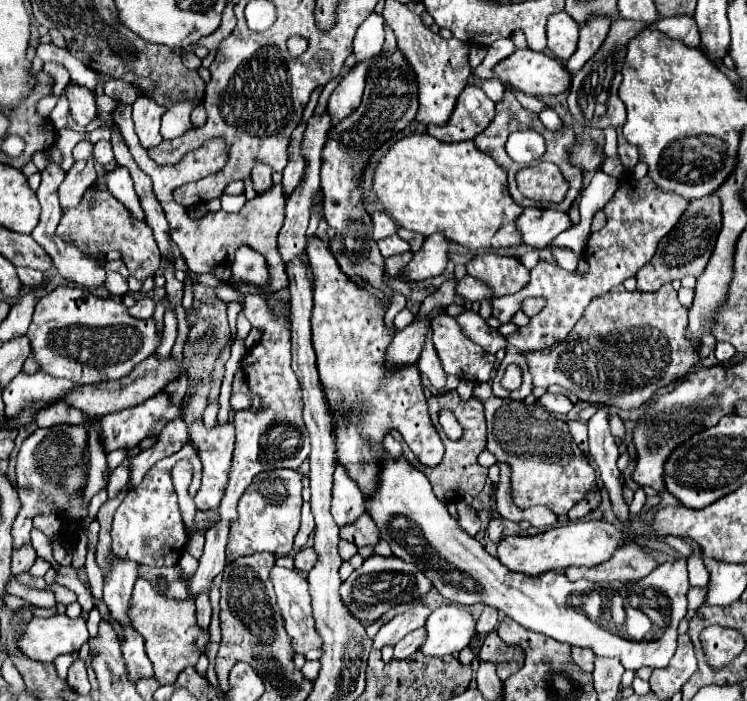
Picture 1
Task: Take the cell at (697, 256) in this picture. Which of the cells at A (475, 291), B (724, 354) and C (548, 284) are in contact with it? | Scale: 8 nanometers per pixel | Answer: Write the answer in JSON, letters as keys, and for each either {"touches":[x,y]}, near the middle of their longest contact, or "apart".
{"A":"apart","B":"apart","C":{"touches":[662,238]}}

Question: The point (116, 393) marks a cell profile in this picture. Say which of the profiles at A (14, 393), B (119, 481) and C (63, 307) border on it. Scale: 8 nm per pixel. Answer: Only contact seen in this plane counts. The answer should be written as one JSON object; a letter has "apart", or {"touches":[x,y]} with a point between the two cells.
{"A":{"touches":[71,392]},"B":"apart","C":{"touches":[119,378]}}

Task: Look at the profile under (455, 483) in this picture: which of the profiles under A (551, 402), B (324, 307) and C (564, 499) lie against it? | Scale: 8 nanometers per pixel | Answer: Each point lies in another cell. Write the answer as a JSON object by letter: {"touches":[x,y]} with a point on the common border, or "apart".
{"A":"apart","B":{"touches":[442,455]},"C":{"touches":[484,416]}}

